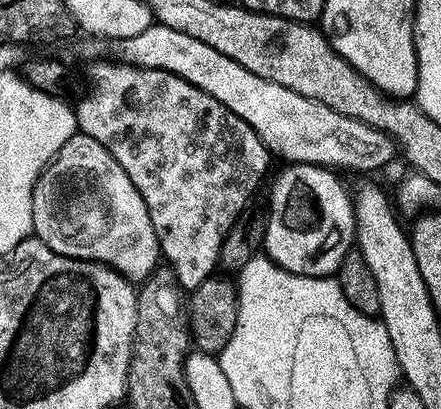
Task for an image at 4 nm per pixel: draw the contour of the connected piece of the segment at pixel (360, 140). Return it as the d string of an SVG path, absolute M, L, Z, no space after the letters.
M153 22L149 28L142 30L142 34L134 34L134 38L119 41L118 48L121 61L139 68L161 68L173 72L186 78L186 82L206 90L206 94L218 98L222 106L234 110L234 114L238 114L238 118L245 120L254 130L254 134L262 138L262 142L273 157L281 156L284 162L319 164L320 167L329 170L341 170L340 168L346 167L360 172L372 172L388 165L395 156L398 156L397 141L380 128L364 123L360 119L350 118L349 115L343 116L336 110L330 110L330 106L322 106L322 102L314 102L294 90L286 90L286 86L278 82L270 82L258 74L250 74L250 70L226 58L226 54L220 54L218 50L206 46L206 42L190 38L190 34L170 30L170 26L165 24Z

